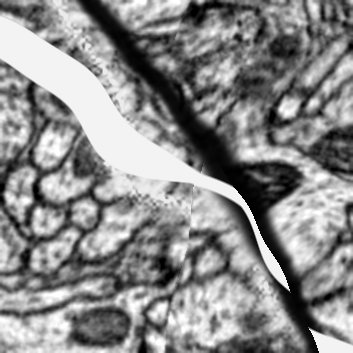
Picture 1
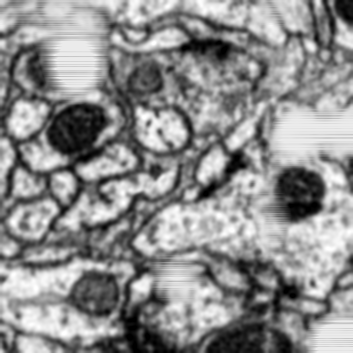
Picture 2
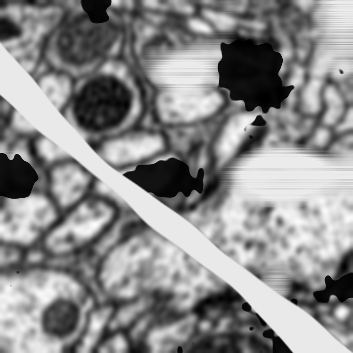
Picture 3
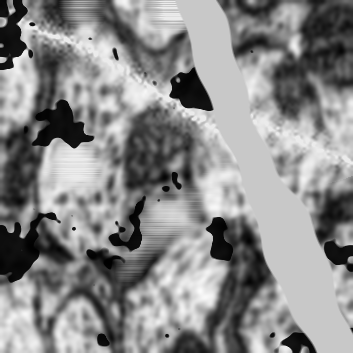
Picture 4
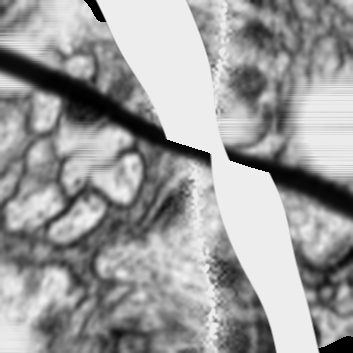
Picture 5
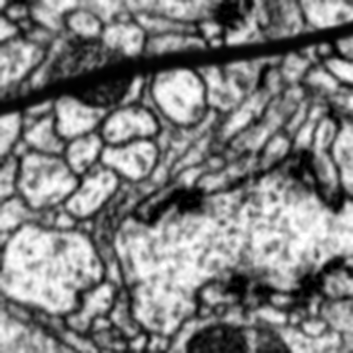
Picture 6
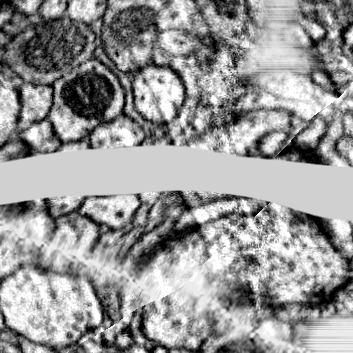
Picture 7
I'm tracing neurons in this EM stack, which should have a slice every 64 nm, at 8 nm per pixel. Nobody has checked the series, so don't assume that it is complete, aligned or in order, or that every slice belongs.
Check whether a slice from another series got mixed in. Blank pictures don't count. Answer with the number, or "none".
4

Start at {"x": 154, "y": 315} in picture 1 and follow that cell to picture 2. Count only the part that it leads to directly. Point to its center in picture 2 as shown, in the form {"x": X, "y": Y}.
{"x": 141, "y": 291}

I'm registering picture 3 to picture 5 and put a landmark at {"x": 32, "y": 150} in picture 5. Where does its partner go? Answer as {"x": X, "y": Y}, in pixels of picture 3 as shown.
{"x": 16, "y": 149}

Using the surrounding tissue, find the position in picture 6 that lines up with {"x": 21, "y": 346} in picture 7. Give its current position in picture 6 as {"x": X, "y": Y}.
{"x": 16, "y": 306}

